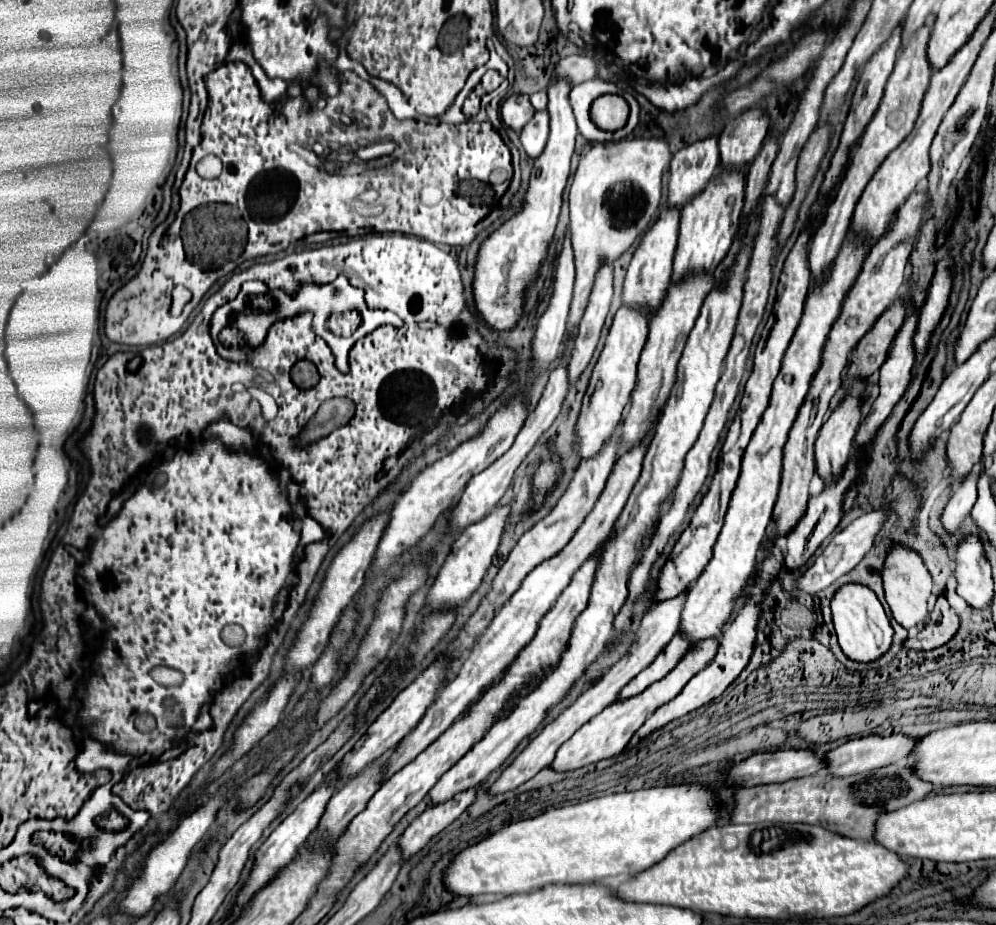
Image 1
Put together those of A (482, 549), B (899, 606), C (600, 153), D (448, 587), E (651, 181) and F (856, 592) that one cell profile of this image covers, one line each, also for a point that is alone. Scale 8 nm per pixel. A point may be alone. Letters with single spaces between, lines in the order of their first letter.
A D
B
C E
F

